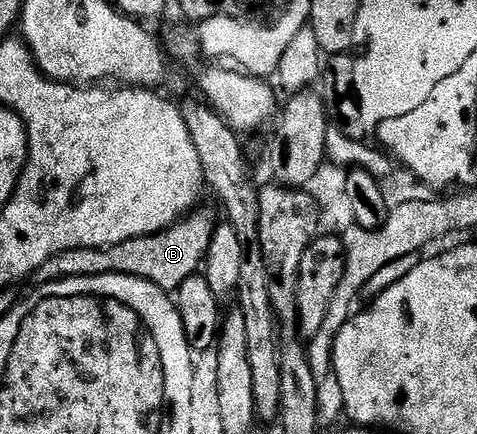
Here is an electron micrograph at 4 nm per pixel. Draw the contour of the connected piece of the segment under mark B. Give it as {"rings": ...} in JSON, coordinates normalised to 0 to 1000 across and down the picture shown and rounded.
{"rings":[[[413,479],[365,518],[335,530],[329,539],[298,544],[281,553],[264,553],[245,567],[229,567],[220,576],[174,576],[155,571],[138,581],[122,581],[122,590],[105,590],[88,618],[67,629],[65,647],[84,664],[101,664],[128,650],[134,641],[153,645],[201,645],[208,631],[270,631],[298,645],[314,645],[331,664],[367,673],[398,634],[413,629],[436,590],[440,553],[449,544],[457,505],[436,484]]]}

